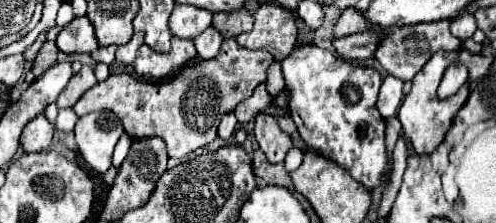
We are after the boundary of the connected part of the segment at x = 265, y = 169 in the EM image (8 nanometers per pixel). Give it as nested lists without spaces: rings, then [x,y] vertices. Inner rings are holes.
[[[261,150],[253,152],[253,172],[259,180],[261,186],[293,186],[293,180],[289,176],[289,172],[285,170],[285,164],[271,164],[267,160],[267,156]]]

